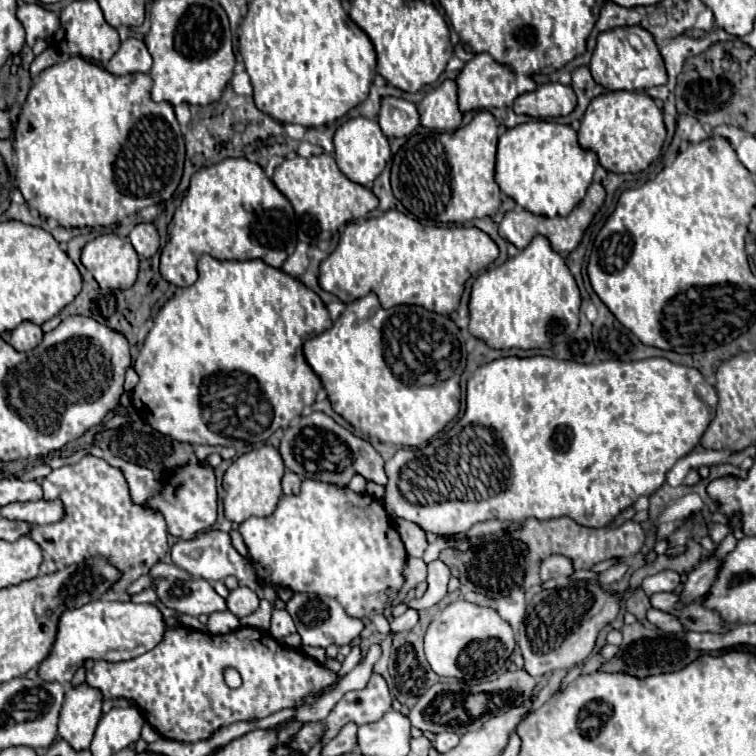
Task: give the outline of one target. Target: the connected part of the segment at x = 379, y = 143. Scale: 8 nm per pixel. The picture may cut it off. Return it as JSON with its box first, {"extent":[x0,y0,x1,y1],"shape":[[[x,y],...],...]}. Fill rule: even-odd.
{"extent":[333,116,391,188],"shape":[[[363,116],[349,118],[343,126],[339,126],[337,132],[335,132],[333,144],[335,144],[335,160],[337,160],[339,170],[349,180],[353,180],[353,182],[357,182],[365,188],[373,186],[371,182],[383,172],[383,168],[387,166],[387,162],[391,158],[389,142],[387,142],[385,134],[381,132],[379,122],[371,120],[371,118],[363,118]]]}

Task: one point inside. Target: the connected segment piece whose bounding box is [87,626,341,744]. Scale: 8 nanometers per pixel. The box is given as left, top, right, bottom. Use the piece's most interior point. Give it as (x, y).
(179, 686)

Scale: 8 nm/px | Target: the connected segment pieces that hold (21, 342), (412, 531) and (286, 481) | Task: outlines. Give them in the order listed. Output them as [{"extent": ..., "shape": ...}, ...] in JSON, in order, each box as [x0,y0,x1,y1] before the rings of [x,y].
[{"extent":[11,322,43,352],"shape":[[[21,322],[13,332],[11,332],[11,346],[19,352],[33,350],[43,338],[43,332],[37,324],[33,322]]]},{"extent":[395,518,427,557],"shape":[[[398,518],[395,522],[396,529],[399,530],[399,536],[405,545],[409,557],[421,557],[427,542],[425,542],[425,532],[416,524],[405,519]]]},{"extent":[283,470,301,494],"shape":[[[287,470],[283,476],[283,492],[285,494],[299,494],[299,488],[301,488],[301,478]]]}]

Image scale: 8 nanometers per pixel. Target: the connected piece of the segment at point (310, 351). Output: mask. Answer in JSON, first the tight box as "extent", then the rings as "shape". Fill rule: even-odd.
{"extent":[303,294,465,446],"shape":[[[377,294],[347,304],[331,330],[305,340],[303,354],[327,390],[333,410],[355,430],[379,442],[397,446],[425,446],[447,422],[459,414],[459,378],[465,368],[465,336],[451,318],[429,312],[421,306],[381,308]]]}

